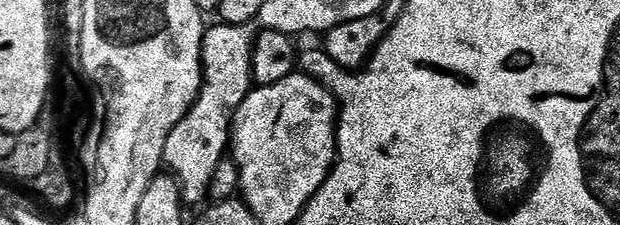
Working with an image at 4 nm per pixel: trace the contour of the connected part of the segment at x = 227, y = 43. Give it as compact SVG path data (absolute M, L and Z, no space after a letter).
M217 23L217 26L206 28L205 38L201 44L201 93L197 96L197 102L189 108L189 114L167 135L167 147L165 148L164 164L168 172L176 177L181 185L181 200L186 206L197 205L201 200L209 197L209 184L211 175L215 175L215 167L227 156L227 150L231 145L231 130L233 119L237 115L237 108L243 103L250 89L254 88L253 79L253 39L254 30L249 25L226 25Z

